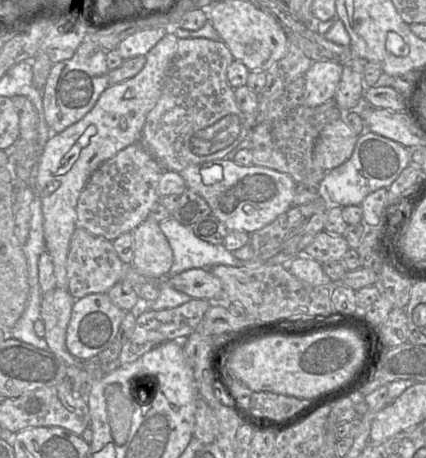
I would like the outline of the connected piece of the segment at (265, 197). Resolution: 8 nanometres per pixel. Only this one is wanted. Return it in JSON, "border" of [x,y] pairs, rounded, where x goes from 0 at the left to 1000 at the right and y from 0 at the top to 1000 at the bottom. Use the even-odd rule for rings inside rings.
{"border":[[[526,345],[446,360],[418,376],[439,413],[474,428],[498,467],[540,504],[594,509],[641,485],[688,450],[695,397],[671,378],[606,360],[563,362]]]}

